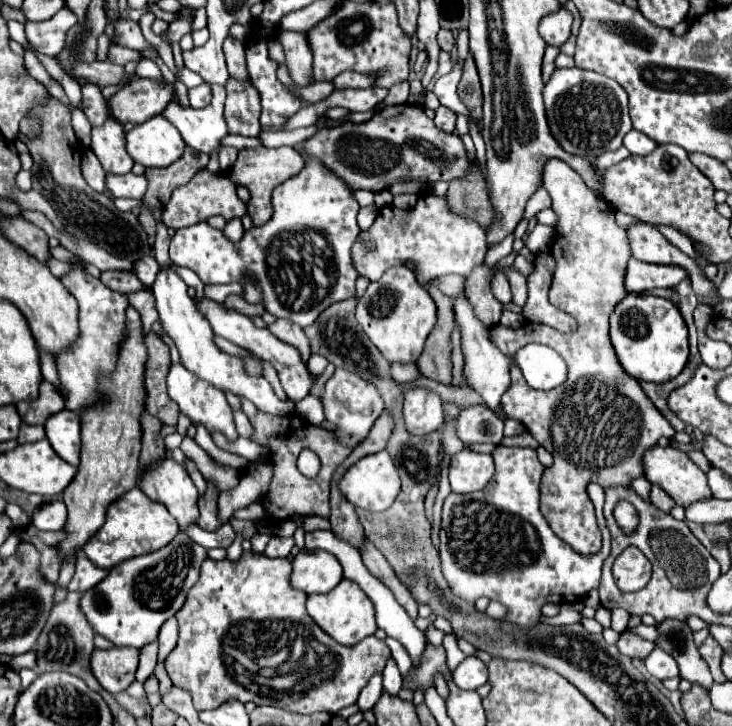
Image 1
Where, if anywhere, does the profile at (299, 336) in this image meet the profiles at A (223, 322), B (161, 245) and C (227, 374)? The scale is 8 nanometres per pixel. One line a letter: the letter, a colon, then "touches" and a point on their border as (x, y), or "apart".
A: touches (288, 343)
B: touches (291, 321)
C: apart

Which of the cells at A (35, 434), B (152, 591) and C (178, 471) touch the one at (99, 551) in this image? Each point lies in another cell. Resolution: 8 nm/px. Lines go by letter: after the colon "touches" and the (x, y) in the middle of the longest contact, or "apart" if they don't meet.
A: apart
B: touches (145, 554)
C: touches (162, 505)

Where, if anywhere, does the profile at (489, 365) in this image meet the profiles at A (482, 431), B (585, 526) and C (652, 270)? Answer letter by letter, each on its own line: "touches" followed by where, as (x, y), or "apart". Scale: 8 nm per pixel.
A: touches (492, 410)
B: touches (496, 345)
C: apart

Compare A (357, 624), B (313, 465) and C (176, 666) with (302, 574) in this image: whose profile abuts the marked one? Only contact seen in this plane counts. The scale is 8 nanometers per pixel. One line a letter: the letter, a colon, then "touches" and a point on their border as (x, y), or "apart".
A: touches (327, 591)
B: apart
C: touches (291, 585)

